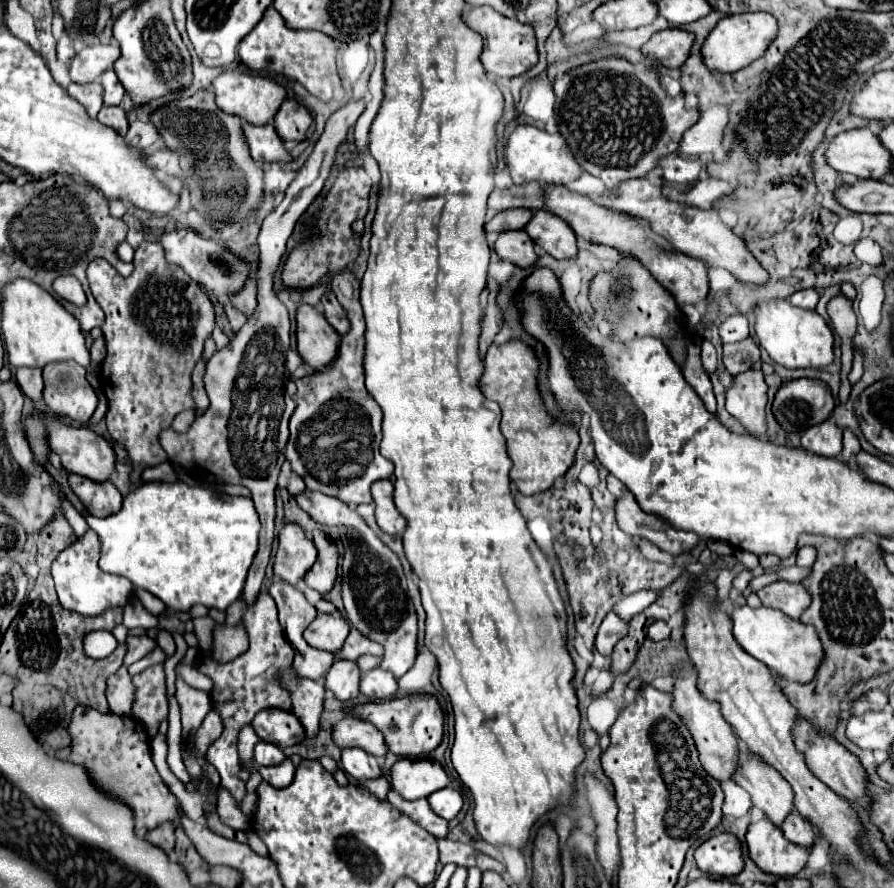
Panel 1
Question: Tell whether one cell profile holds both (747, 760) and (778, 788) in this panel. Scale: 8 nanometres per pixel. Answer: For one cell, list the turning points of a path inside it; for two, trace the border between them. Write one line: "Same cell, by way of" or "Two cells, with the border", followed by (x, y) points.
Same cell, by way of (778, 784)

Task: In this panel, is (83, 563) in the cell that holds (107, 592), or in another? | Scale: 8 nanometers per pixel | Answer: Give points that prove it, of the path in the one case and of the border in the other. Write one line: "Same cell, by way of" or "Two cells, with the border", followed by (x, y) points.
Same cell, by way of (89, 582)

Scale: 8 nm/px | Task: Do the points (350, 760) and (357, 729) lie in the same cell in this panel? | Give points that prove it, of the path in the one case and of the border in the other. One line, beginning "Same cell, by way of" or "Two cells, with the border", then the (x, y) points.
Two cells, with the border (340, 749), (348, 747), (362, 748), (365, 752), (382, 760)

